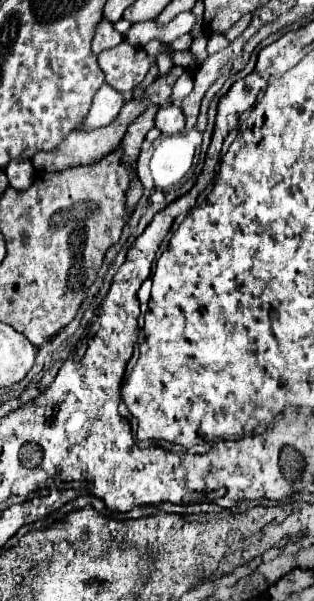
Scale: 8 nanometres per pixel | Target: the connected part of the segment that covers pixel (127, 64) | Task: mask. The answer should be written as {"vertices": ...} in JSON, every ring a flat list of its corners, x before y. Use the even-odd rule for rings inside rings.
{"vertices":[[122,41,118,47,102,51,98,63,106,73,106,83,120,93,134,91,146,77,152,59,144,49,134,49,134,45]]}

